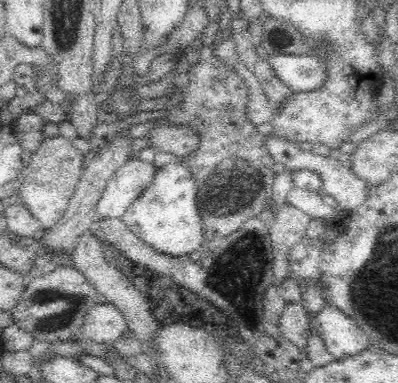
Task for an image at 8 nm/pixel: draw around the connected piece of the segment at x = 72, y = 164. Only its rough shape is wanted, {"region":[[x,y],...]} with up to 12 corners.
{"region":[[47,137],[22,167],[20,203],[44,230],[68,209],[83,154]]}

